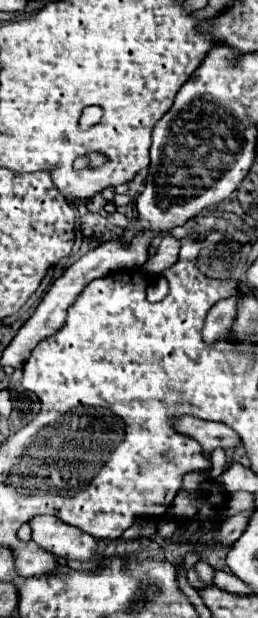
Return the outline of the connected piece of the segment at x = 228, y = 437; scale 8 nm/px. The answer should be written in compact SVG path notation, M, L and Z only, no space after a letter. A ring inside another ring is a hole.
M182 416L174 422L174 428L180 434L194 438L202 446L206 456L210 456L212 450L216 448L232 448L232 446L242 444L240 436L234 434L234 430L230 430L222 422L208 422L196 416Z

